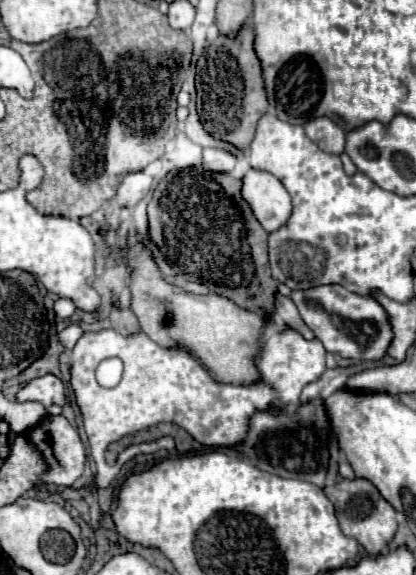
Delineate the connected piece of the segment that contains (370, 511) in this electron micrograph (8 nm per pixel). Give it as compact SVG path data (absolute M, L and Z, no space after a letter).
M354 478L354 480L340 480L336 486L324 488L324 492L336 508L336 518L340 522L342 534L346 534L348 538L354 538L358 544L362 544L364 550L368 552L368 556L376 558L378 554L382 554L382 550L392 542L398 524L394 518L396 510L380 496L376 486L368 480Z

